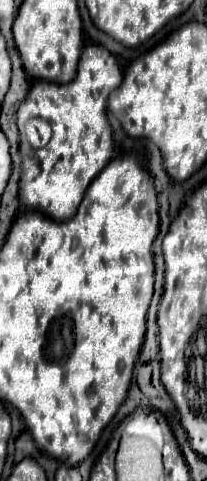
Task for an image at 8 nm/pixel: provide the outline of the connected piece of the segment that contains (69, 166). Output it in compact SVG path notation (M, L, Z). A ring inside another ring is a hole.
M86 44L72 82L56 84L38 80L32 84L30 94L16 114L16 122L22 132L20 202L26 210L38 210L54 220L68 220L76 214L86 188L112 158L112 128L106 116L106 100L120 82L122 70L116 56L100 44ZM30 118L44 118L52 126L52 138L44 148L36 150L26 140L24 126Z

